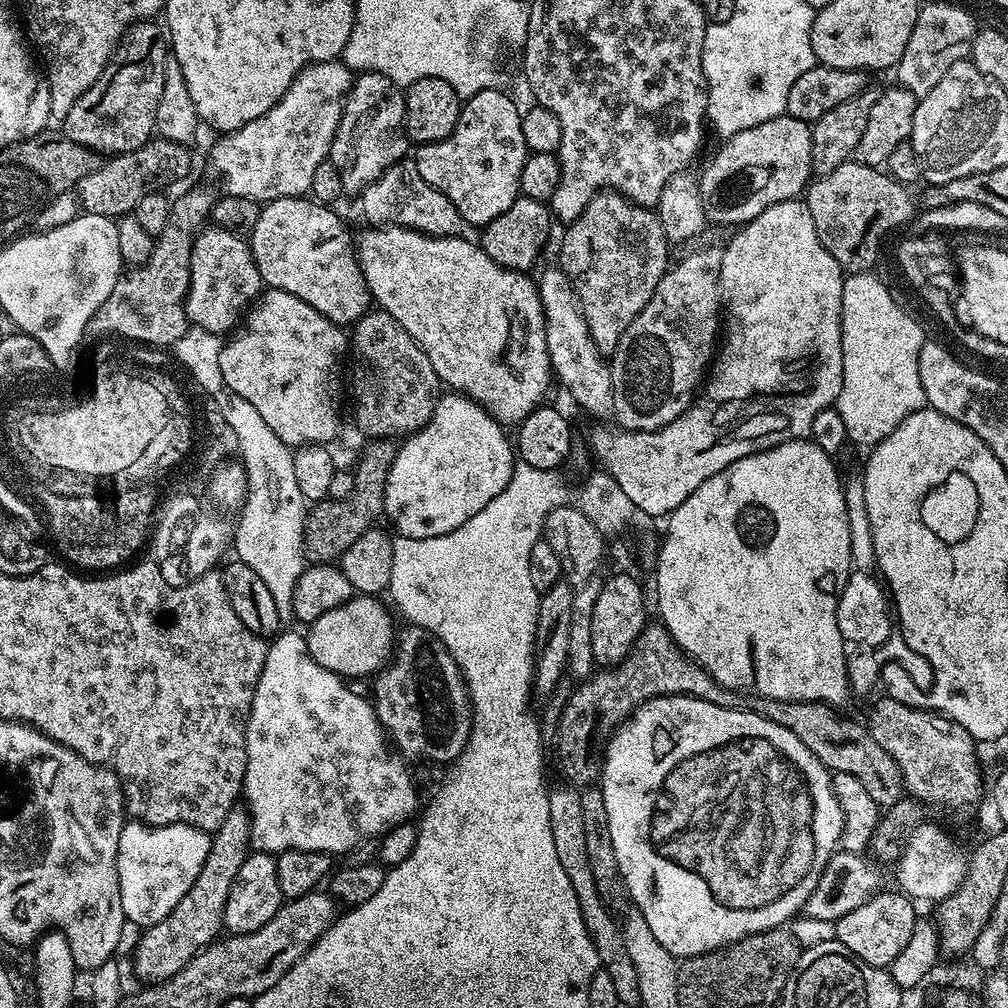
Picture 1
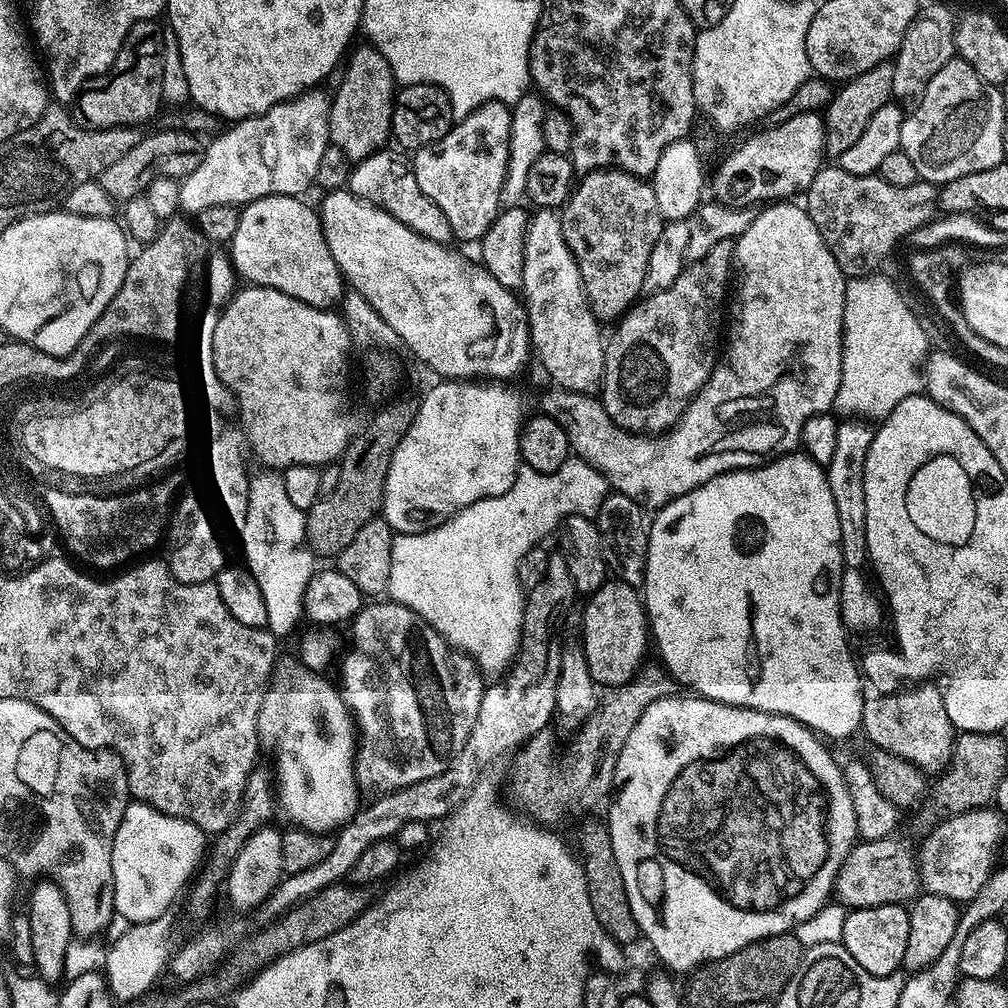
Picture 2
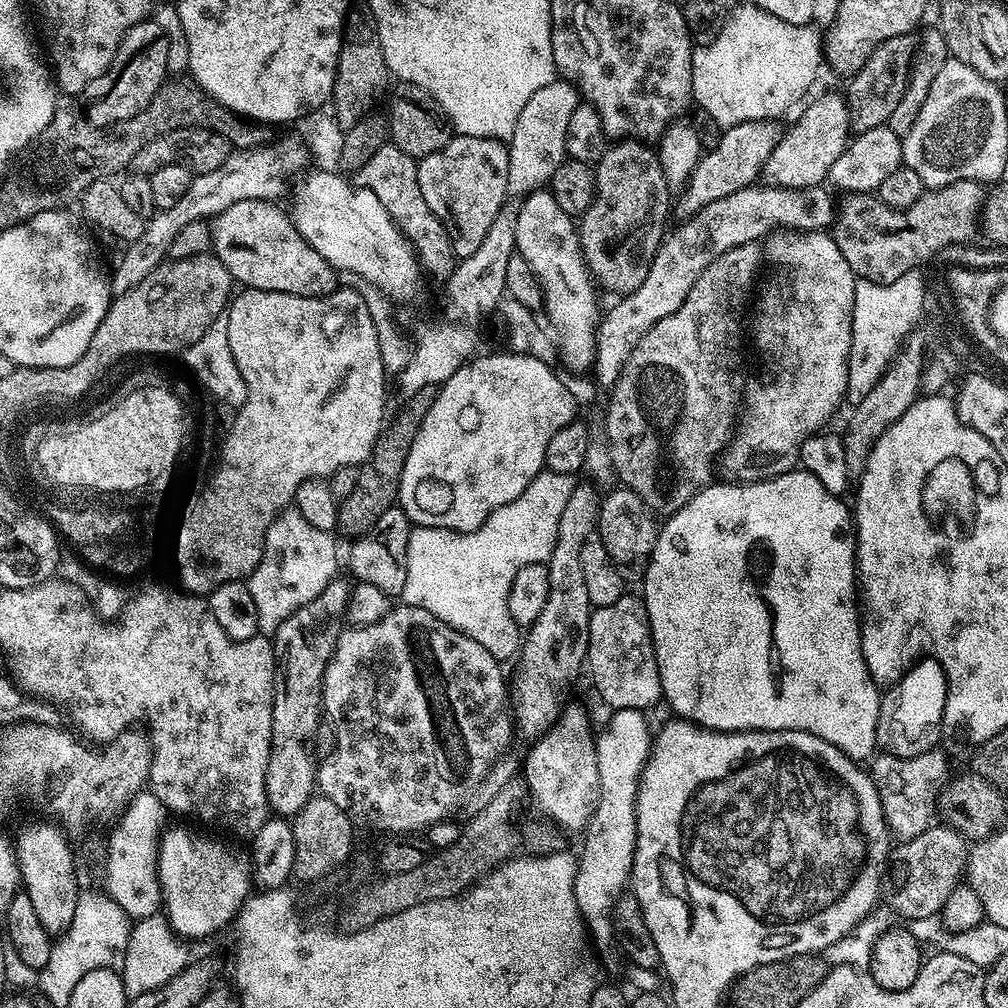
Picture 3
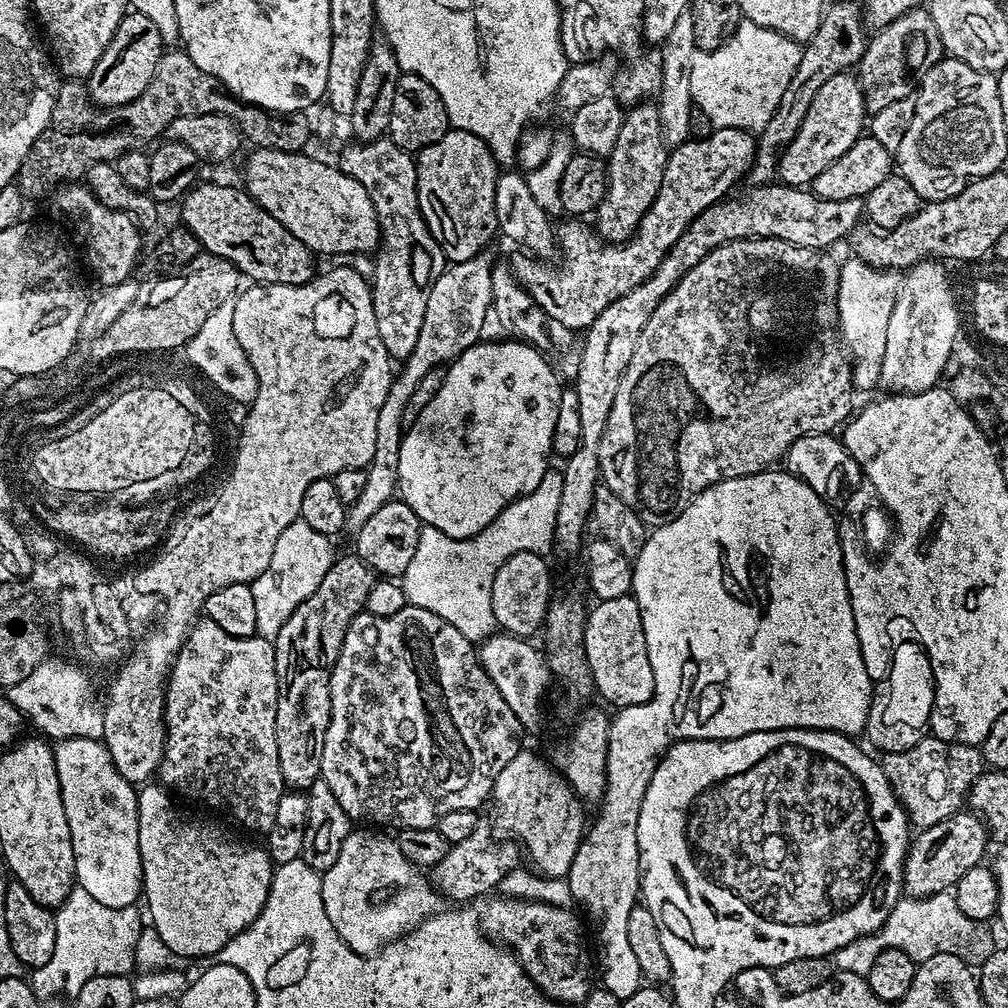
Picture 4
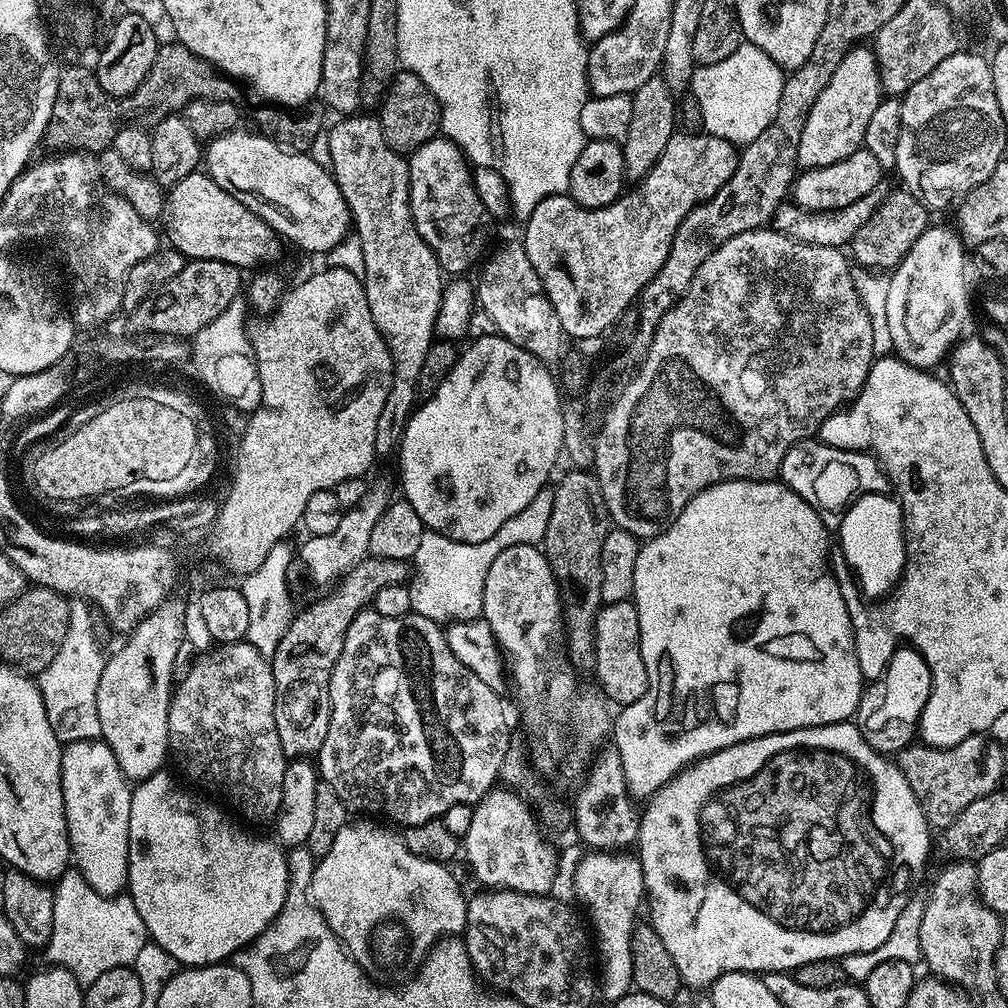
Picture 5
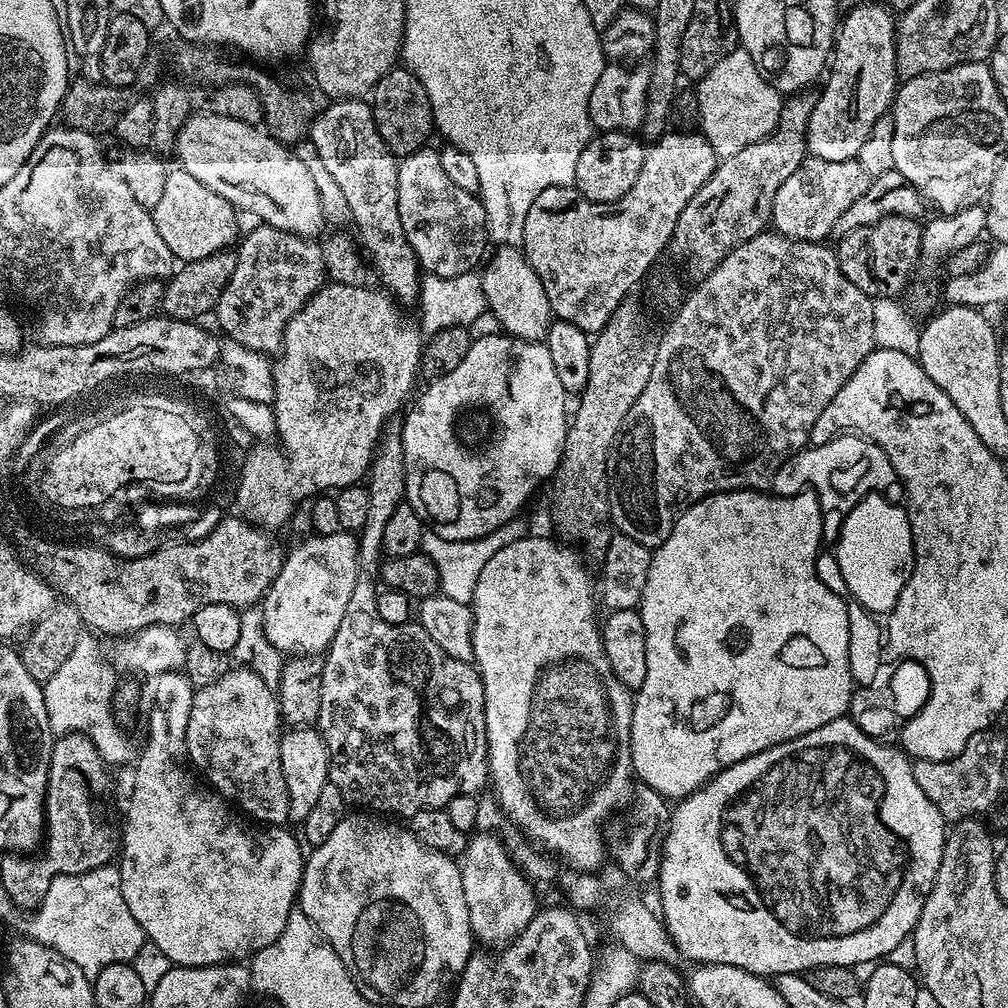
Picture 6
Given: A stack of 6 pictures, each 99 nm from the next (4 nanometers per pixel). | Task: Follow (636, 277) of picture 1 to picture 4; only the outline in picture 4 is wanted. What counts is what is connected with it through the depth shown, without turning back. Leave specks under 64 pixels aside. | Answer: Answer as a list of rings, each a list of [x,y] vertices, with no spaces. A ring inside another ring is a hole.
[[[637,102],[625,113],[622,130],[614,141],[614,150],[606,157],[608,189],[594,213],[594,231],[601,241],[609,245],[623,244],[635,232],[636,226],[650,210],[666,170],[670,153],[664,143],[660,125],[660,109],[652,102]]]

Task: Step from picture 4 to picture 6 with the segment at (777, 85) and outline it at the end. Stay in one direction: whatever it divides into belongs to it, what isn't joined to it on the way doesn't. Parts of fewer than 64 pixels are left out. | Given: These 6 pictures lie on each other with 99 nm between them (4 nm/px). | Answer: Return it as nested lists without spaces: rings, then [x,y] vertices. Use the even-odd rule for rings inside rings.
[[[737,46],[733,52],[726,54],[726,58],[722,58],[722,62],[718,62],[718,66],[710,70],[710,74],[701,78],[695,88],[696,104],[700,107],[698,128],[708,139],[710,146],[714,146],[717,157],[733,156],[738,154],[738,150],[746,150],[746,146],[758,142],[762,137],[770,136],[780,117],[781,93],[777,92],[775,86],[768,83],[768,77],[761,72],[754,58],[750,58],[745,48]]]

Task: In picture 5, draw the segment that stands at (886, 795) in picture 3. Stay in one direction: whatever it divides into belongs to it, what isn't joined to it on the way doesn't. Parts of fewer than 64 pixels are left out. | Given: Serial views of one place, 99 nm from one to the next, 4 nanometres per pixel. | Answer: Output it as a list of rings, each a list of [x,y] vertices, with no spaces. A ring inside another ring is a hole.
[[[988,734],[971,736],[953,748],[930,748],[923,742],[913,742],[898,753],[902,774],[906,782],[910,782],[910,790],[914,790],[914,798],[918,798],[924,817],[933,829],[944,829],[962,814],[962,810],[966,810],[966,806],[970,806],[970,802],[1001,787],[1004,748],[990,737]]]

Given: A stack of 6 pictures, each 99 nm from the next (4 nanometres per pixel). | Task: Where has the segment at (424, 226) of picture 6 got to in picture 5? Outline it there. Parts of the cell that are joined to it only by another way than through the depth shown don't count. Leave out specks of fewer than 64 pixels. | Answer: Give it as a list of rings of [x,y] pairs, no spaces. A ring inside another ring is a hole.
[[[438,134],[430,142],[418,146],[407,157],[410,174],[410,206],[418,234],[436,255],[445,273],[464,274],[464,271],[485,255],[490,217],[472,181],[473,169],[464,151]],[[481,255],[481,256],[480,256]],[[480,256],[480,257],[479,257]]]

